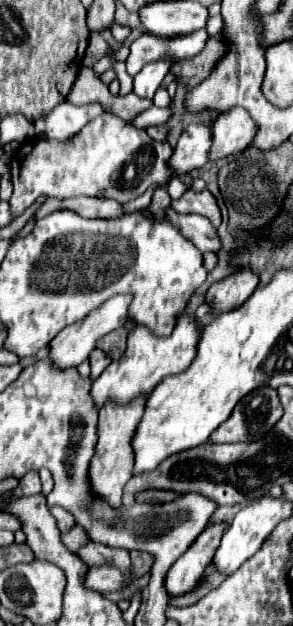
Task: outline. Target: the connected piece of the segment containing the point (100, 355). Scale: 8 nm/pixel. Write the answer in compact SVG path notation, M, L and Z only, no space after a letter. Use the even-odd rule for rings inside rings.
M95 349L89 355L89 363L91 363L91 379L97 379L97 375L101 375L101 371L105 371L105 367L111 363L111 357L105 351Z

